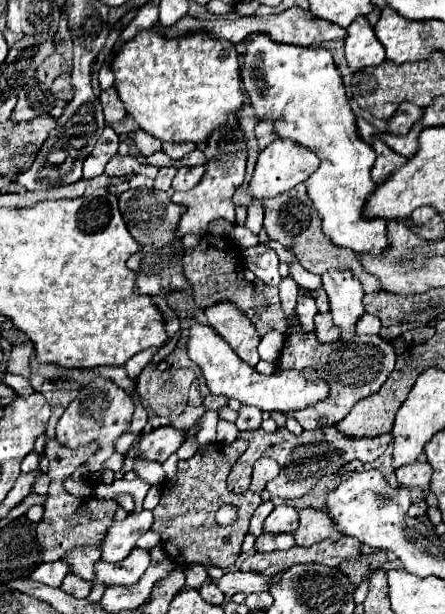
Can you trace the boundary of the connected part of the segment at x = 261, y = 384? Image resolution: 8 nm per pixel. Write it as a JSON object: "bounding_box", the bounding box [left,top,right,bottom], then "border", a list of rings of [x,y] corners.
{"bounding_box":[188,324,326,412],"border":[[[192,324],[190,326],[190,340],[188,340],[188,356],[194,360],[206,378],[206,384],[212,394],[222,394],[226,398],[236,398],[246,406],[256,406],[266,412],[274,410],[300,410],[306,406],[312,406],[314,402],[326,398],[326,382],[318,382],[314,370],[288,370],[282,374],[272,374],[264,376],[256,372],[252,366],[242,362],[238,354],[226,344],[226,340],[216,334],[212,326],[202,326],[202,324]]]}

